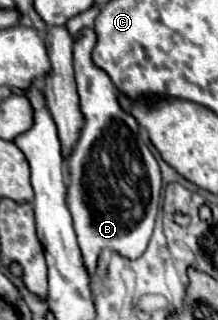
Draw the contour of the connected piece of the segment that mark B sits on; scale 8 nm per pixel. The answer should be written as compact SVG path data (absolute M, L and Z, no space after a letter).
M83 29L75 35L73 65L79 107L85 123L71 155L65 159L67 207L73 215L83 265L91 277L95 277L99 255L109 251L125 259L137 259L143 255L153 233L161 193L161 171L147 141L139 135L137 121L121 109L115 85L91 59L95 41L93 29Z

